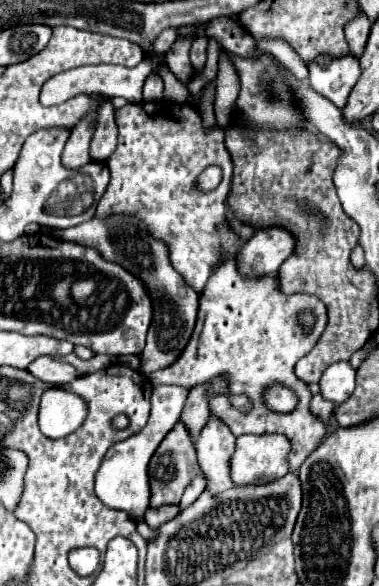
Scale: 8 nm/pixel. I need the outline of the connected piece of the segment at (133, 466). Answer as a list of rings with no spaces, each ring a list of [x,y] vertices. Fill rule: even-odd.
[[[156,386],[152,390],[152,412],[146,428],[138,432],[136,436],[130,436],[124,442],[114,444],[96,474],[96,496],[108,506],[116,510],[124,510],[132,520],[142,520],[144,510],[148,508],[150,500],[150,488],[148,488],[148,462],[158,448],[158,444],[164,440],[164,436],[174,428],[174,424],[180,418],[180,412],[186,402],[186,390],[180,386]]]

